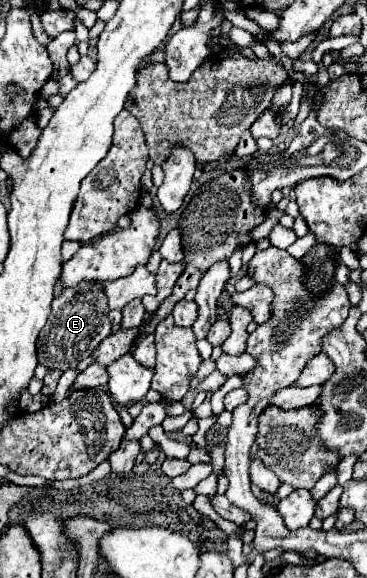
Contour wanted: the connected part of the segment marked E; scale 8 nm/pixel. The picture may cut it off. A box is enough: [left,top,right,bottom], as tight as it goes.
[36,283,112,369]

